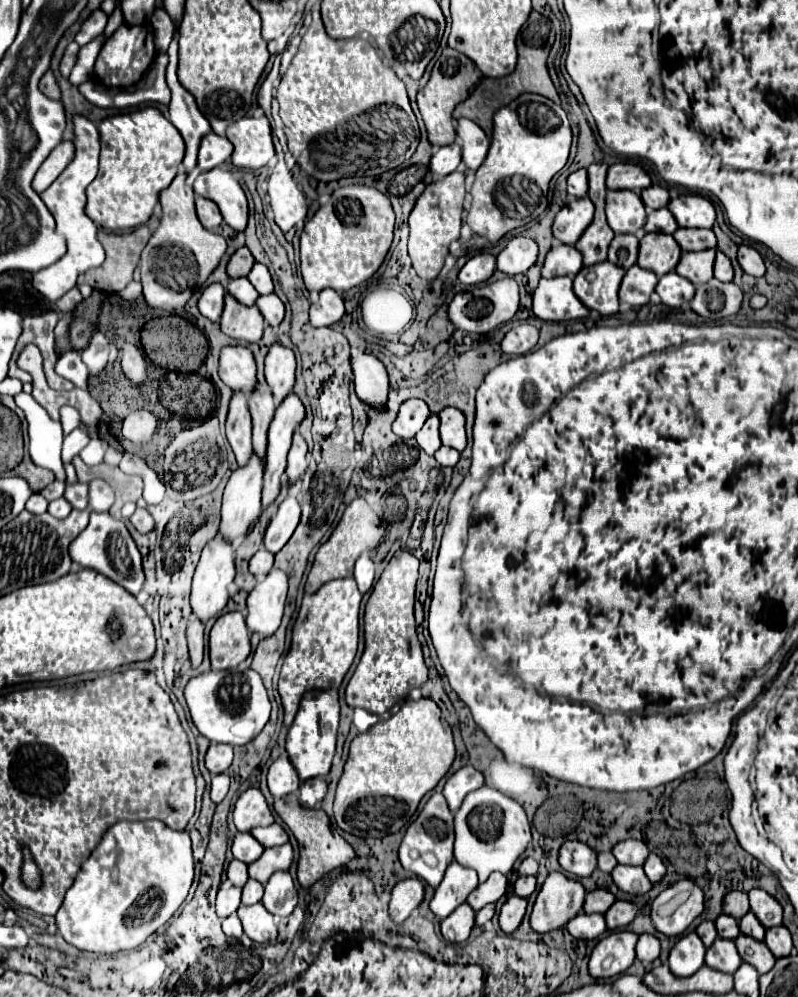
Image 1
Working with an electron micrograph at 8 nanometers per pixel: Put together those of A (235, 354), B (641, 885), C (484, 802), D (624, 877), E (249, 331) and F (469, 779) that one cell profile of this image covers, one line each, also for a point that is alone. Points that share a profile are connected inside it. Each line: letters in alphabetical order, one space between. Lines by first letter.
A
B D
C
E
F

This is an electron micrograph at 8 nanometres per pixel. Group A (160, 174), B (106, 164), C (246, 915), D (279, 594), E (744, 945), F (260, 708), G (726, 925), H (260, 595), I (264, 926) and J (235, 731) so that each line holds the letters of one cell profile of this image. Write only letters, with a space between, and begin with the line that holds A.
A B
C I
D H
E
F J
G

